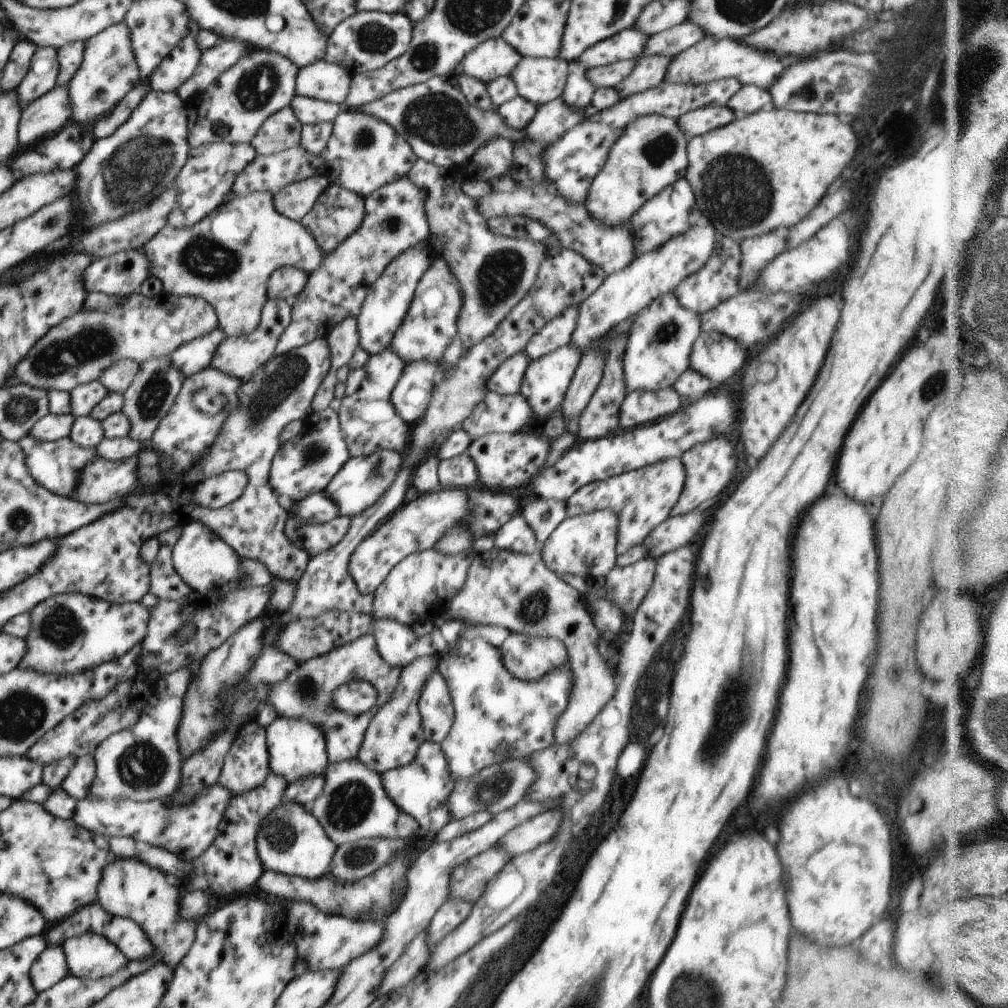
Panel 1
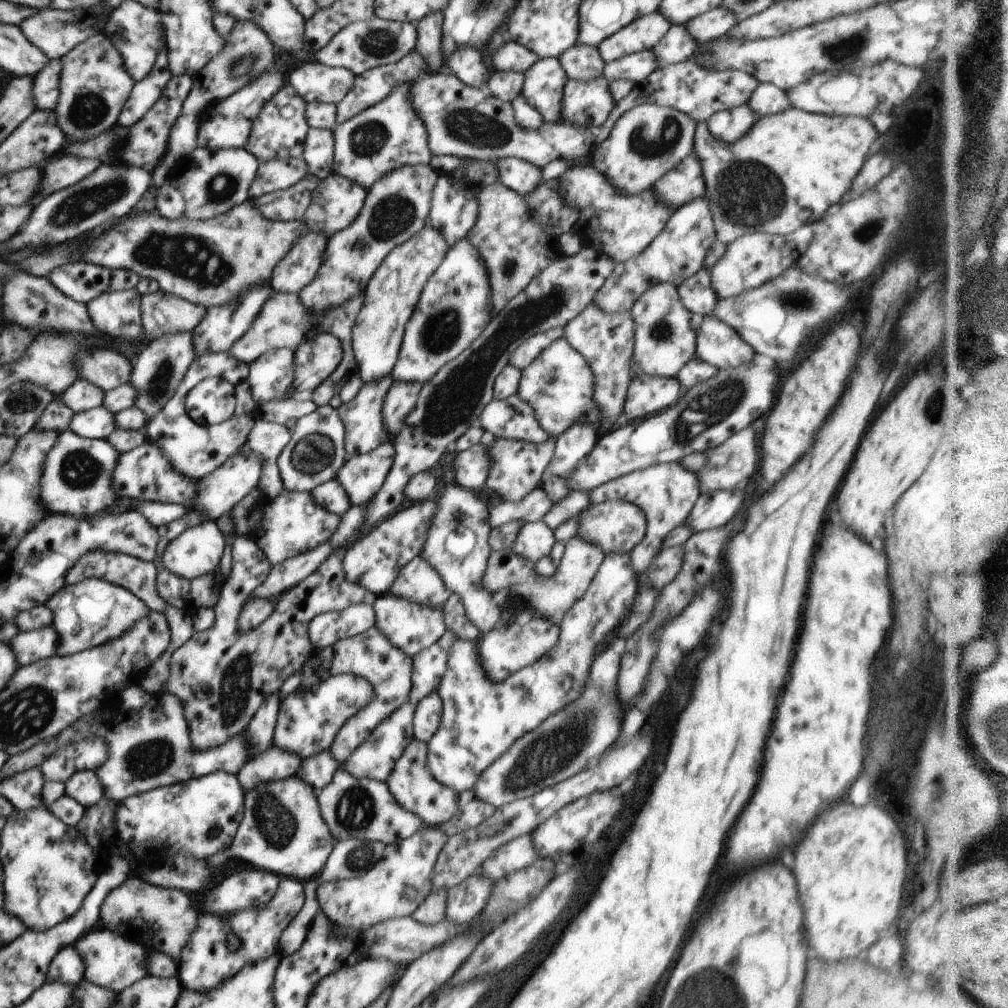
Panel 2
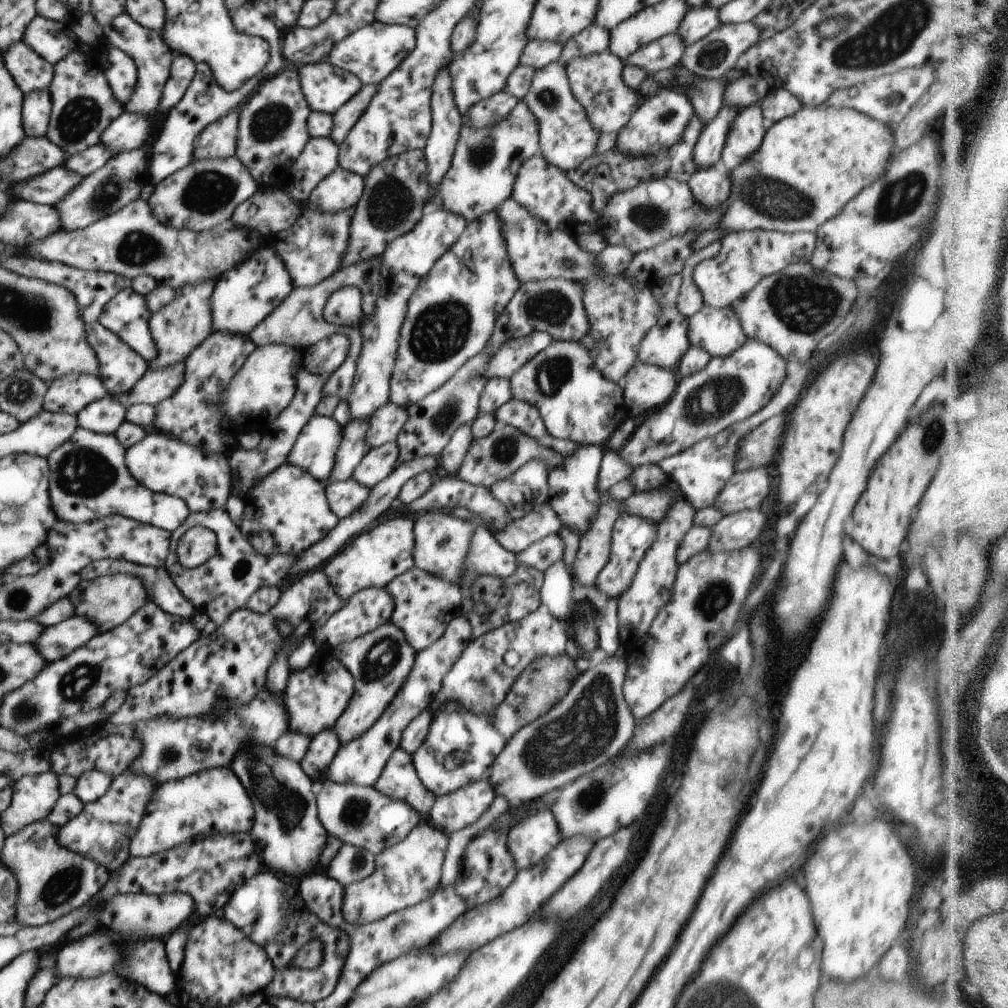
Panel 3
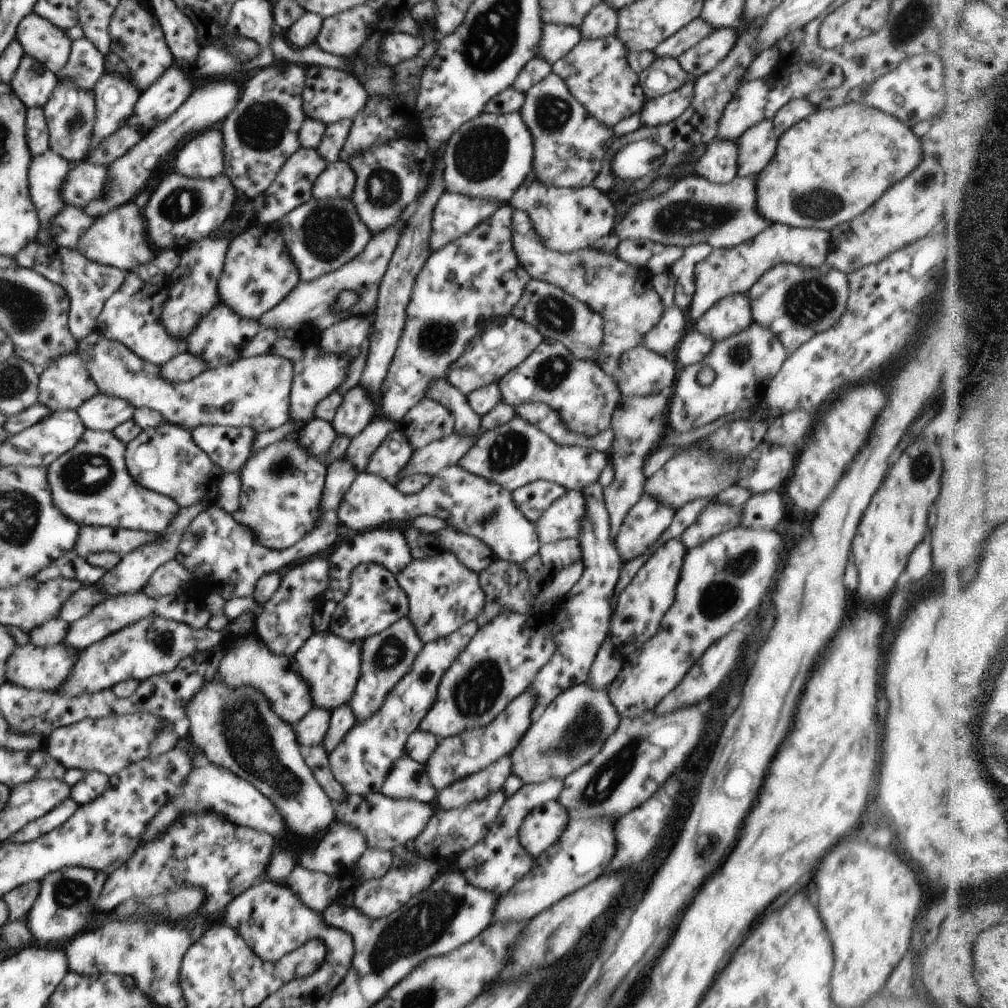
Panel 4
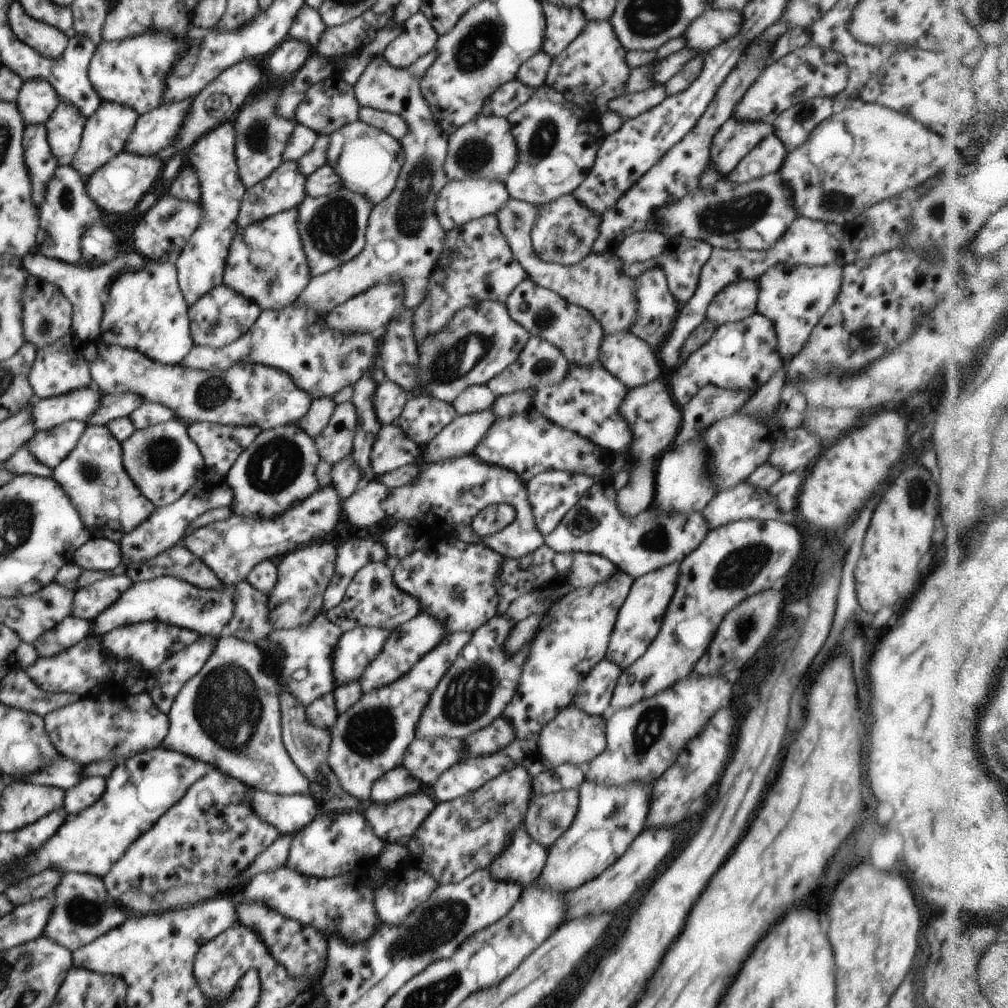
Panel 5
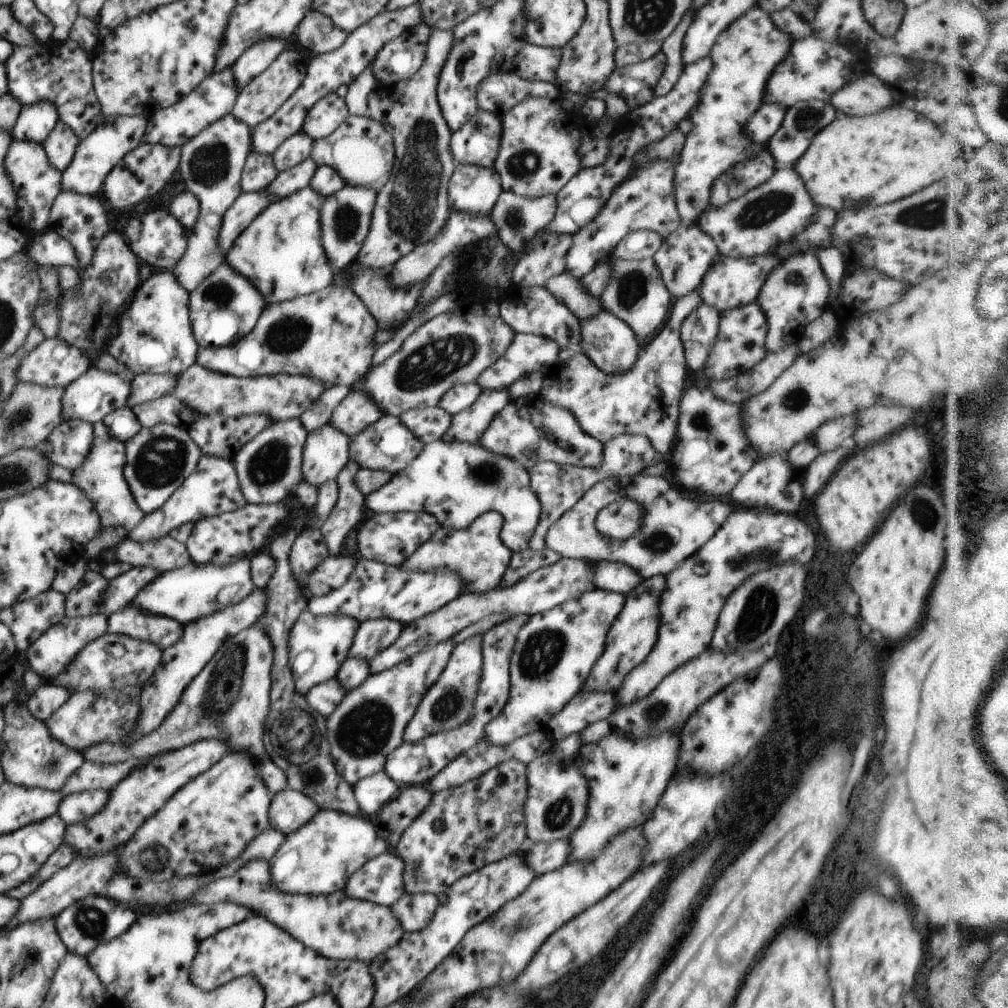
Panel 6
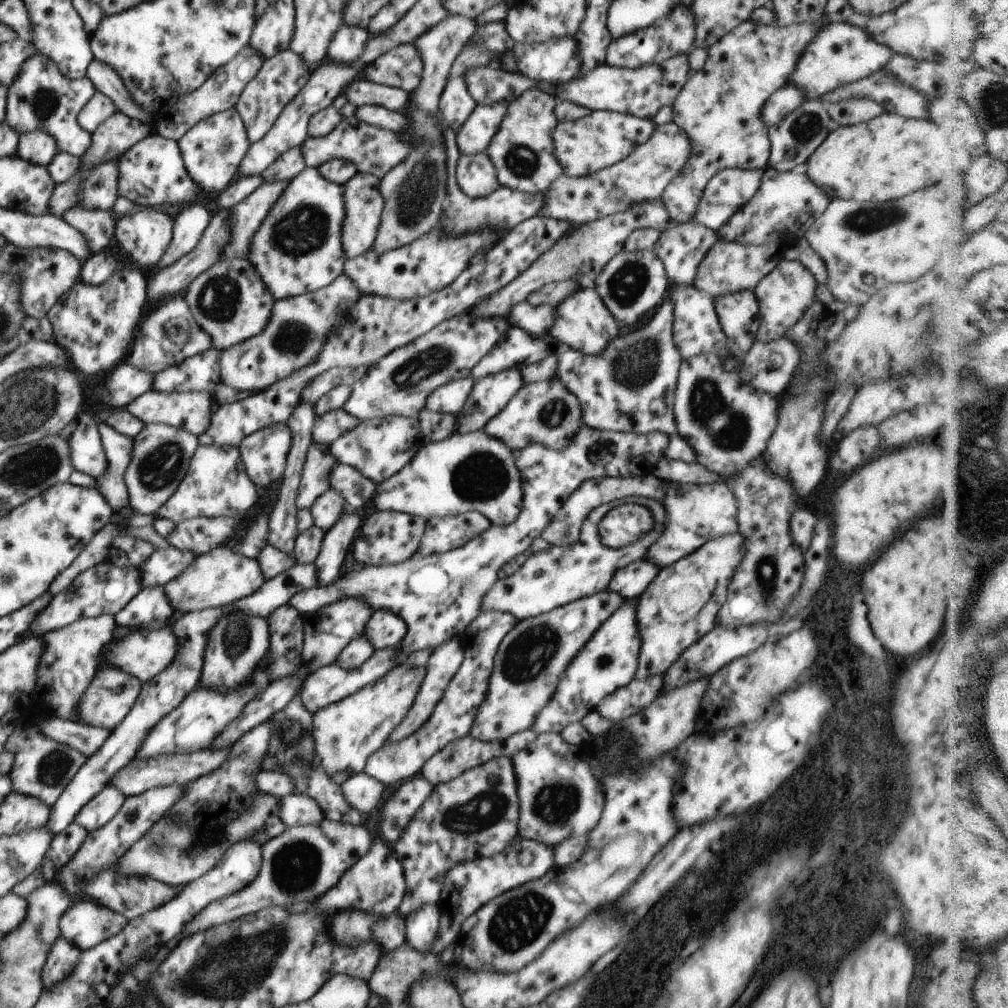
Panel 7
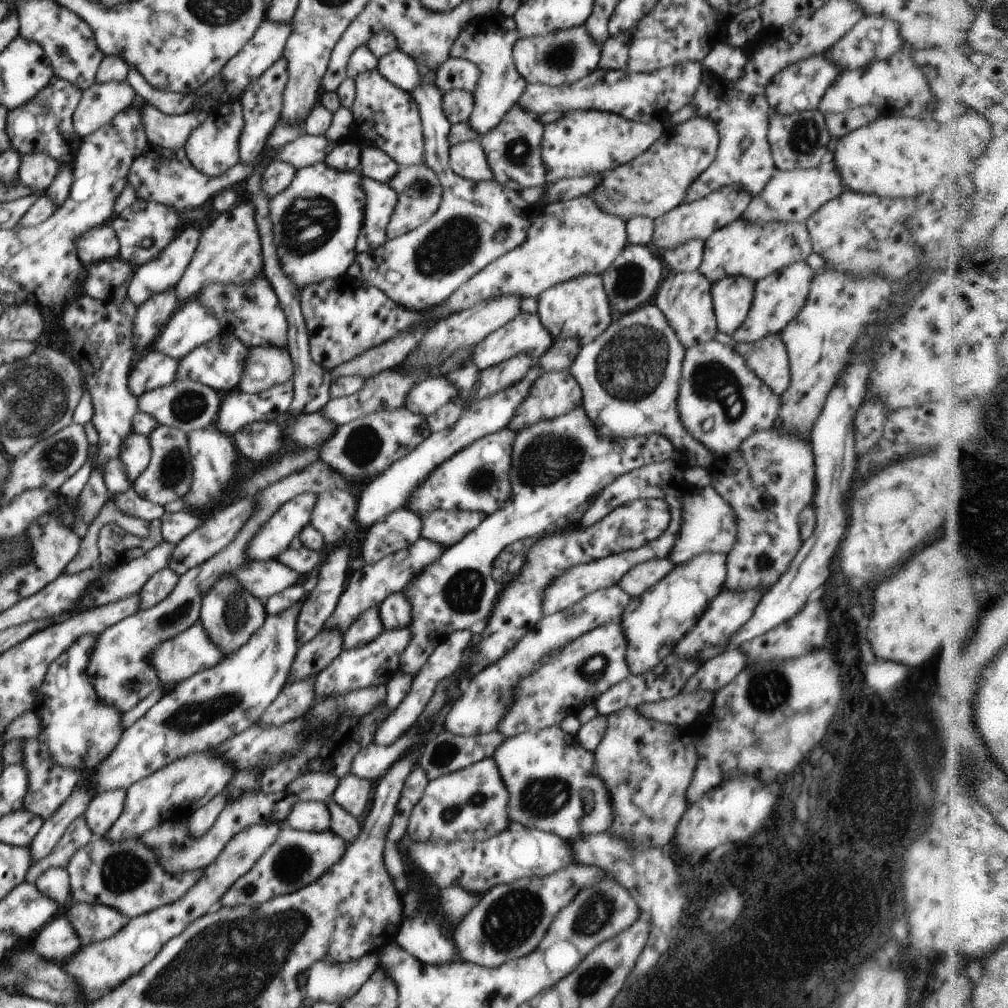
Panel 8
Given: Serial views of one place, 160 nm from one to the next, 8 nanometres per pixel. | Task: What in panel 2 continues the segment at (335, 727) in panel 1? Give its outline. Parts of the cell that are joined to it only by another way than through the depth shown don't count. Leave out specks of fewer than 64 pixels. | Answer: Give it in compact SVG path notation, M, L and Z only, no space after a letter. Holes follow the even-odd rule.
M375 626L362 634L339 640L331 647L314 650L306 659L306 664L304 663L301 671L302 692L326 681L332 675L343 673L363 676L373 684L373 696L369 705L346 720L329 748L334 760L337 760L340 766L386 716L407 701L412 686L412 659L413 657L405 655L400 649L392 646Z

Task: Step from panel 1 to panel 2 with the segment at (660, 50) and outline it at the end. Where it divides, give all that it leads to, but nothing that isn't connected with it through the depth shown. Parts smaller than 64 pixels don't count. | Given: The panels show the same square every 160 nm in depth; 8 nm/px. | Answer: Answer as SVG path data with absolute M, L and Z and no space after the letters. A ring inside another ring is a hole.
M716 8L691 18L685 23L685 27L698 46L702 46L705 42L724 37L736 24L734 13Z

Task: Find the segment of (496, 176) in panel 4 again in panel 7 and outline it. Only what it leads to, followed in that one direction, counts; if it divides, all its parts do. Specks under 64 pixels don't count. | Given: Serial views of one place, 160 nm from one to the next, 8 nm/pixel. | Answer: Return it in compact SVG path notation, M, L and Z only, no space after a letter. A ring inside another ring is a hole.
M508 104L477 105L469 119L456 131L455 139L460 155L486 154L490 141L500 128Z

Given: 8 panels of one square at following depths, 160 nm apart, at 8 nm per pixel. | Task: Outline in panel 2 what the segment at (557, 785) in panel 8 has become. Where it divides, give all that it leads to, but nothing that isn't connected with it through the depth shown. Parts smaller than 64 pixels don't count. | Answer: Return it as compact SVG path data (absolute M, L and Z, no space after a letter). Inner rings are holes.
M522 835L492 852L482 863L479 874L487 879L500 880L533 863L538 857L542 856L533 845L531 836Z

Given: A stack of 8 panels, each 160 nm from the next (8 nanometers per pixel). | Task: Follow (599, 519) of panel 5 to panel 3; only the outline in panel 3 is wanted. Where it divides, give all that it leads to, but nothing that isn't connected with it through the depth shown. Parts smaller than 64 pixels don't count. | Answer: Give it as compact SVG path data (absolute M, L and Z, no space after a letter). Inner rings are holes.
M546 502L527 515L511 519L493 537L504 549L517 553L546 535L558 534L561 524L558 513Z

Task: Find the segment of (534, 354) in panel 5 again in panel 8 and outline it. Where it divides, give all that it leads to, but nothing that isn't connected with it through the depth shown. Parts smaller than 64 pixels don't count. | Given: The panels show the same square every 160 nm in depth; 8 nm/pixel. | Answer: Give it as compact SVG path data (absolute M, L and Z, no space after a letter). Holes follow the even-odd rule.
M518 314L510 322L504 324L498 330L488 334L484 340L475 345L475 350L471 358L480 371L501 364L504 360L509 360L512 356L517 356L520 352L528 352L534 361L540 359L556 341L542 326L537 314Z

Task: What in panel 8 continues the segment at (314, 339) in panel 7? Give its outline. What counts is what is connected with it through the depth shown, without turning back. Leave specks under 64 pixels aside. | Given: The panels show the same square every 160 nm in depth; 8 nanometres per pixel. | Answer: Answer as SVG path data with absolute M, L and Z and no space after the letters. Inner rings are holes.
M250 348L237 391L245 394L266 392L278 384L293 380L294 370L287 348Z

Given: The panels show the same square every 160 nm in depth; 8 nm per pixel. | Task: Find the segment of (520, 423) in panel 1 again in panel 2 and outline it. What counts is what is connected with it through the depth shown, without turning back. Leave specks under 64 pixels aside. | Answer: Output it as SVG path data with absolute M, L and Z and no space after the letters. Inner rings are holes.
M517 394L504 400L493 398L481 412L480 426L485 432L492 432L496 439L528 441L538 444L552 438L540 426L534 409Z

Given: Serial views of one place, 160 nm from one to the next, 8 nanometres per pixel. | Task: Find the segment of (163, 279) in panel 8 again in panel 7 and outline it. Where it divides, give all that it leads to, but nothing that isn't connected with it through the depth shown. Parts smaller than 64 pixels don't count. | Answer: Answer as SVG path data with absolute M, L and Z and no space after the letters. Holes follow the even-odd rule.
M199 202L184 205L173 219L173 239L165 255L160 259L160 268L156 266L156 272L188 254L198 244L210 219L208 210Z

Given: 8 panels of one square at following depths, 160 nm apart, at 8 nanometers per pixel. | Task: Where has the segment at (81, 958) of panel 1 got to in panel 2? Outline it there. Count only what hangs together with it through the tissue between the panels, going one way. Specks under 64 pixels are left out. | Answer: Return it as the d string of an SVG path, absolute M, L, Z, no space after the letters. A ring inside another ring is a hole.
M91 930L82 935L82 940L78 940L74 944L74 948L78 948L78 952L82 954L82 958L86 960L86 972L84 972L84 980L90 980L92 984L98 984L106 990L112 992L120 992L122 988L128 988L132 982L144 978L146 974L146 964L140 962L140 958L144 958L144 948L140 944L134 944L130 940L124 940L122 936L110 932L110 930Z

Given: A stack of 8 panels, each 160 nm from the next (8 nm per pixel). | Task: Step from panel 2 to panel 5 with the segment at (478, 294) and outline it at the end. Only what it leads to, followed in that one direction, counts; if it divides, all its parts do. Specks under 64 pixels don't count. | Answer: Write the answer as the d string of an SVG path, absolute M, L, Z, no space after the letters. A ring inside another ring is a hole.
M496 215L480 217L480 220L471 220L461 227L448 231L445 236L445 246L438 255L430 275L430 284L426 288L426 298L424 298L426 302L414 308L416 342L421 343L428 332L434 332L432 330L434 326L446 327L457 313L456 310L476 304L474 294L492 294L492 301L505 303L512 291L526 278L528 278L527 272L514 259L508 241L499 229ZM382 380L373 398L375 415L379 422L383 425L396 424L408 399L408 393L398 383Z

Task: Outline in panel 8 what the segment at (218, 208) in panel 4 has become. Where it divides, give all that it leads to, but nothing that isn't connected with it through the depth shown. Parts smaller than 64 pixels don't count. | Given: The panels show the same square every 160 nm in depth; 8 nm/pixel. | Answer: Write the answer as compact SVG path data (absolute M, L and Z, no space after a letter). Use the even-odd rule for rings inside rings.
M138 198L128 206L120 215L112 220L112 229L119 241L119 257L130 262L132 267L141 267L142 264L151 262L166 249L179 233L178 223L180 212L176 208L169 208L164 204L152 200Z

